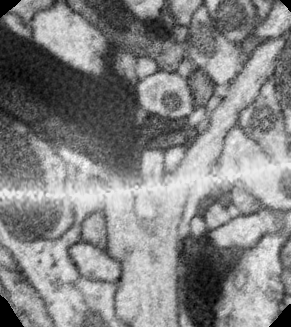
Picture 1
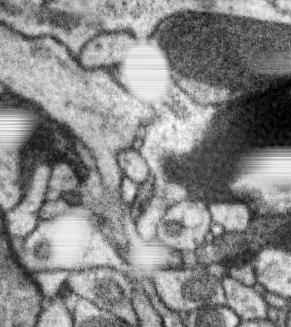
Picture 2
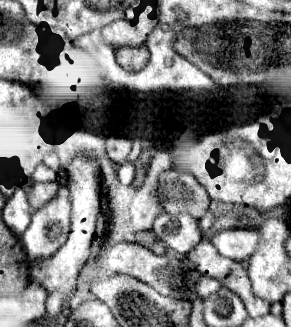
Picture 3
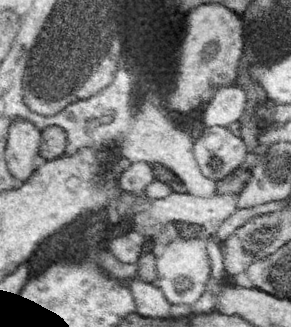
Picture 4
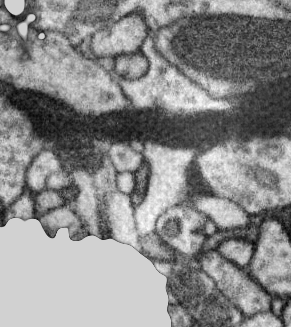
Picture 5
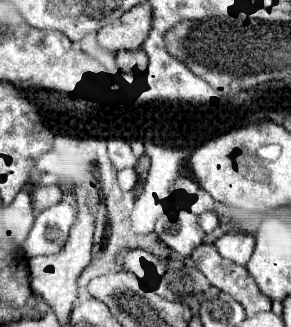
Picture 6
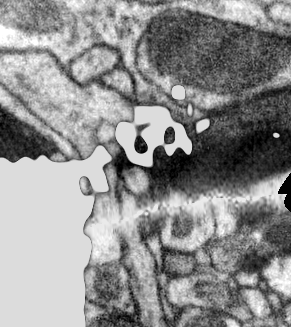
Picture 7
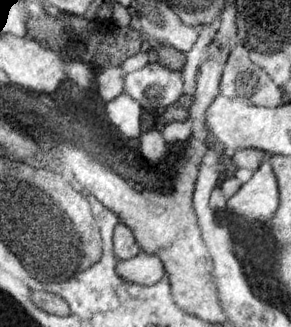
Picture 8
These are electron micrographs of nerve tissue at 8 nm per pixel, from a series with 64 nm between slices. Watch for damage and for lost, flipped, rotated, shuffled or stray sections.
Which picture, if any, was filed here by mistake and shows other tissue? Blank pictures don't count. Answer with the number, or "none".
none

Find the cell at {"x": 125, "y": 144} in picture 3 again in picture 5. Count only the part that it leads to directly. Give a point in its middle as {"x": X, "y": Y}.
{"x": 125, "y": 160}

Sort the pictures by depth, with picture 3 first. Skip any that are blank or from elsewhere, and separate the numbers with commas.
3, 6, 5, 4, 2, 1, 7, 8

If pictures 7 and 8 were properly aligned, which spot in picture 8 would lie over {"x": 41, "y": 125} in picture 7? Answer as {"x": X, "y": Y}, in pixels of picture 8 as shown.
{"x": 211, "y": 246}

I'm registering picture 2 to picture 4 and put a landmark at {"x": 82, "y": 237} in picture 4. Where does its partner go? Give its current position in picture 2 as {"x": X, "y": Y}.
{"x": 54, "y": 133}

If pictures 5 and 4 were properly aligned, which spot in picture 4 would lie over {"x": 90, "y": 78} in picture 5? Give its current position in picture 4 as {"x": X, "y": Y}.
{"x": 45, "y": 182}

